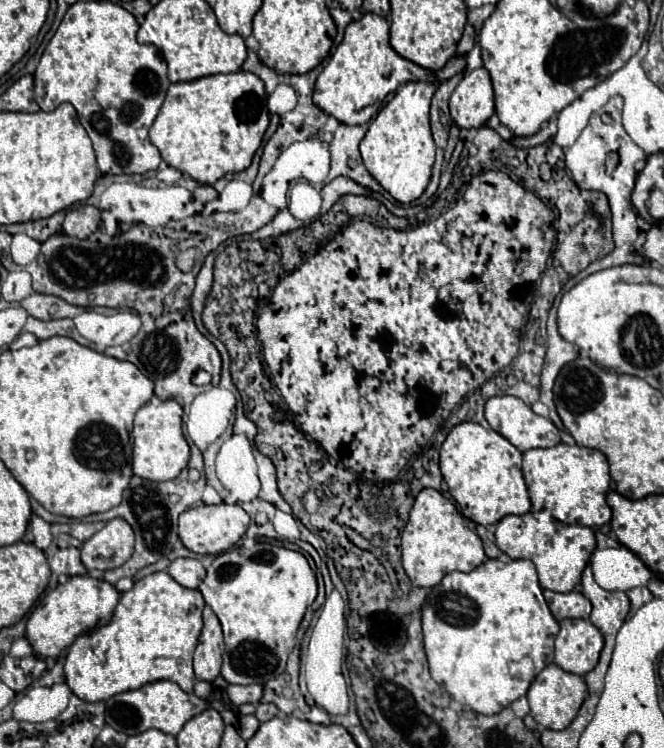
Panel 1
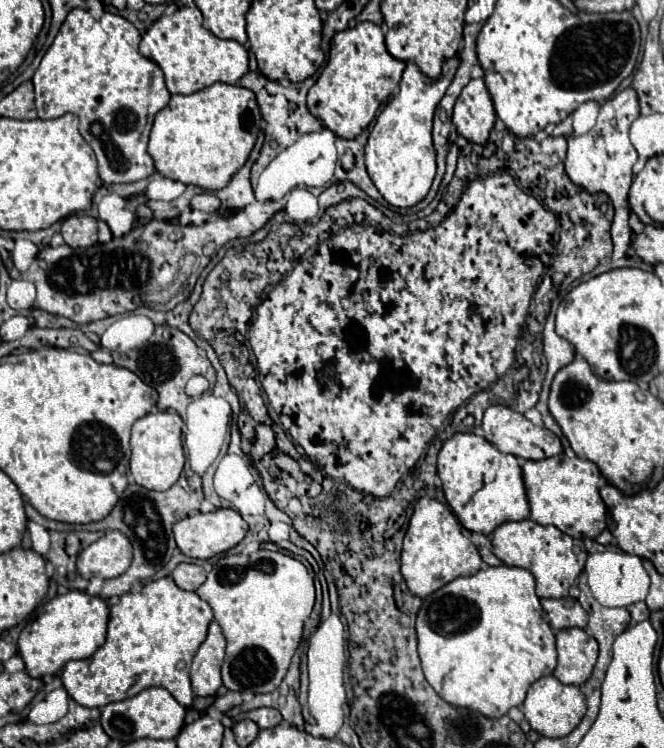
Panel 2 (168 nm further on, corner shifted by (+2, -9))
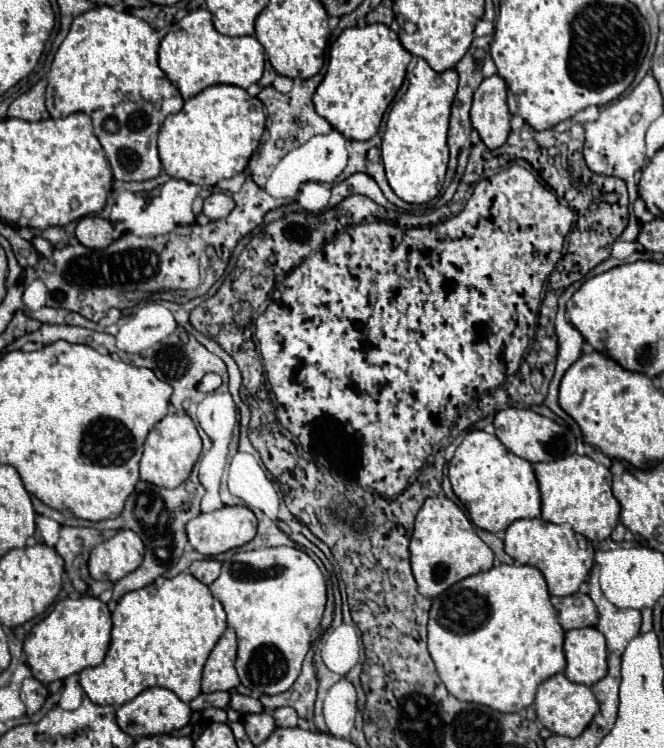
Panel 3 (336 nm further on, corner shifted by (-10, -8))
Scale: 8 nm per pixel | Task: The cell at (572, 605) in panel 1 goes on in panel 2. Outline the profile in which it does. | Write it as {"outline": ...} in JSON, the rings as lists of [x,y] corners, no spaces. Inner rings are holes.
{"outline":[[[560,598],[560,600],[540,600],[546,616],[548,616],[548,624],[552,626],[554,632],[564,630],[564,628],[586,628],[588,624],[588,614],[584,612],[584,608],[578,604],[578,600],[574,598]]]}

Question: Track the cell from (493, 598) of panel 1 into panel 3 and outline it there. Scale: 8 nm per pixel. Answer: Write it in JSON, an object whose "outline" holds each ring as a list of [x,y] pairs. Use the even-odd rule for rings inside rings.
{"outline":[[[514,563],[514,565],[496,565],[490,571],[486,571],[486,573],[470,575],[470,577],[454,583],[442,595],[438,595],[434,599],[434,603],[432,603],[432,609],[430,609],[430,621],[428,621],[428,653],[432,655],[432,661],[436,665],[436,671],[438,671],[440,679],[442,679],[442,683],[446,685],[446,689],[456,699],[460,699],[460,701],[480,703],[480,705],[492,707],[496,711],[502,711],[502,713],[516,713],[516,711],[532,705],[534,703],[534,695],[536,695],[536,687],[542,681],[546,681],[548,677],[556,675],[556,673],[562,673],[566,669],[566,657],[564,657],[564,647],[562,645],[564,645],[564,629],[560,627],[560,623],[556,619],[556,609],[550,603],[550,593],[548,593],[548,587],[546,587],[546,579],[532,565],[520,565],[520,563]]]}

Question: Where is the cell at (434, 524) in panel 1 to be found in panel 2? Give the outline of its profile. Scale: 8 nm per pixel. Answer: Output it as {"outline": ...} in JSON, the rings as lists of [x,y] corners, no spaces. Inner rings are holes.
{"outline":[[[420,498],[404,534],[400,568],[408,590],[418,598],[426,598],[454,578],[476,574],[482,568],[482,558],[478,548],[462,534],[462,526],[448,506],[434,498]]]}

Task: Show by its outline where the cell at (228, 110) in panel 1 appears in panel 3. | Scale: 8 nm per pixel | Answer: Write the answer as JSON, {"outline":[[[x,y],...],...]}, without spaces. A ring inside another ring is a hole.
{"outline":[[[212,85],[184,101],[184,107],[168,115],[158,135],[158,151],[164,171],[174,179],[214,187],[242,173],[260,145],[266,129],[264,105],[236,85]]]}

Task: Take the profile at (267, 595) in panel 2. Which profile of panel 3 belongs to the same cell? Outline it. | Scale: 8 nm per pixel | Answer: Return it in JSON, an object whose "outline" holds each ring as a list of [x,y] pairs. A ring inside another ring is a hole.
{"outline":[[[264,547],[254,551],[238,551],[230,561],[222,563],[222,573],[210,585],[210,591],[224,605],[228,627],[232,627],[238,637],[236,671],[240,683],[250,691],[266,695],[288,691],[300,673],[302,659],[312,643],[312,633],[318,629],[325,610],[326,581],[320,567],[296,547]]]}

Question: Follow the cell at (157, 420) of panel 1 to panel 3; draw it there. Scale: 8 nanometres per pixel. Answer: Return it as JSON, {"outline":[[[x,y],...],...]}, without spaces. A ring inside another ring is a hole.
{"outline":[[[168,413],[150,429],[144,441],[144,455],[140,461],[140,479],[164,489],[178,487],[180,483],[188,479],[200,451],[202,451],[202,441],[194,421],[186,413]]]}

